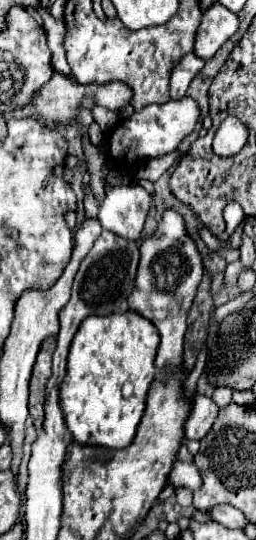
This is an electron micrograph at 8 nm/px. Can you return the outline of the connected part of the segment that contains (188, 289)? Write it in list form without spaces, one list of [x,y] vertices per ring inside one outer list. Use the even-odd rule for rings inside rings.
[[[166,208],[156,224],[154,234],[146,236],[138,244],[140,262],[134,280],[134,290],[130,292],[128,304],[132,310],[140,312],[160,332],[160,348],[156,356],[156,366],[164,368],[168,364],[178,366],[182,362],[182,344],[186,334],[186,318],[194,302],[194,294],[202,280],[202,256],[194,238],[186,230],[184,216],[176,208]]]

